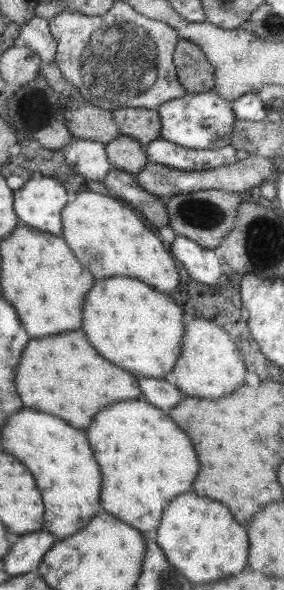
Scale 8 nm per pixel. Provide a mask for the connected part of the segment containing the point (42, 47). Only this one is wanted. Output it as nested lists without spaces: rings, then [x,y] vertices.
[[[39,16],[31,17],[20,27],[17,43],[29,47],[40,58],[40,64],[54,62],[55,41],[50,33],[48,20]]]

